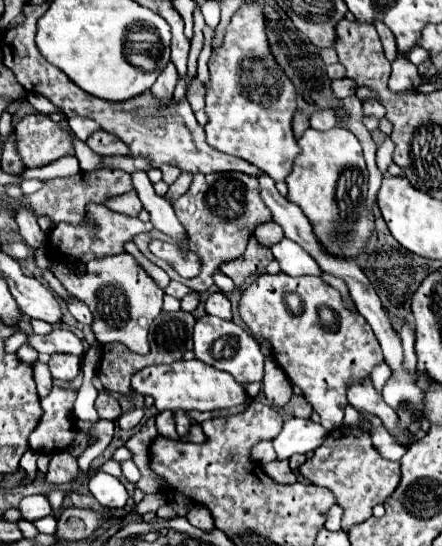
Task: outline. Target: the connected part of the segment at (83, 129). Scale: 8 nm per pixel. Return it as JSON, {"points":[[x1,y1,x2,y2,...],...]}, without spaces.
{"points":[[69,118,69,126,71,126,71,130,75,132,75,136,81,138,81,140,87,140,87,136,99,128,99,126,97,126,93,120,89,120,89,118]]}

